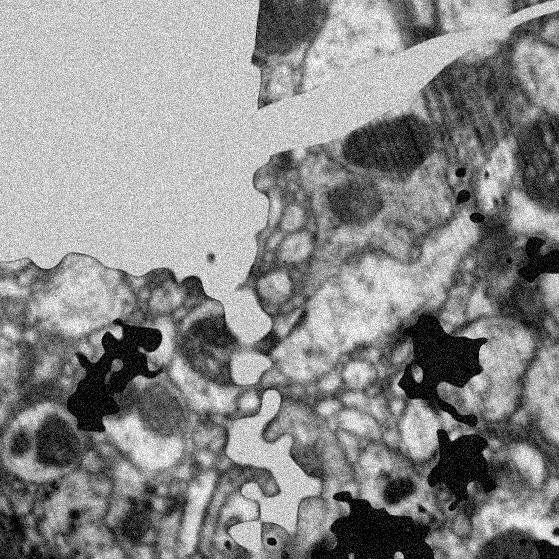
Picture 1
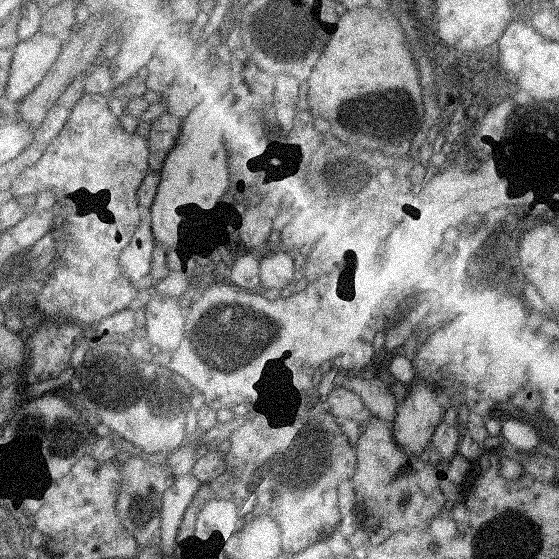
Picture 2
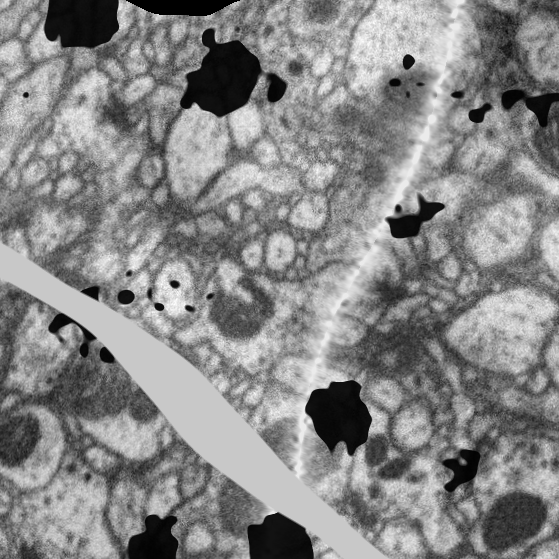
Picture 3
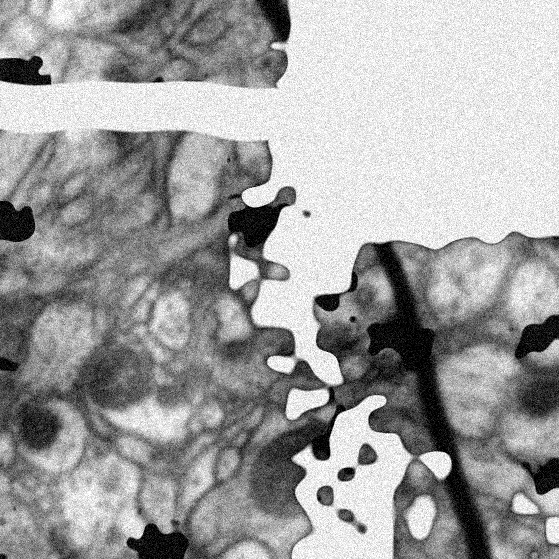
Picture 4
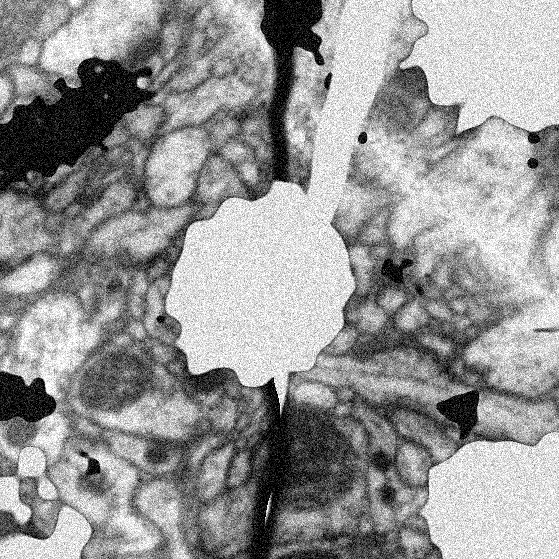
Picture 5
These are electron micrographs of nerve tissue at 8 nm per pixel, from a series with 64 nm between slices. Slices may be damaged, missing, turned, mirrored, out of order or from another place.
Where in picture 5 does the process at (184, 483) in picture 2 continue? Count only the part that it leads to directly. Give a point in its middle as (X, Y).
(212, 480)

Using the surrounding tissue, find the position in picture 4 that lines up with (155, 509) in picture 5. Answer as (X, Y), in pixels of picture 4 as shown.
(156, 509)

